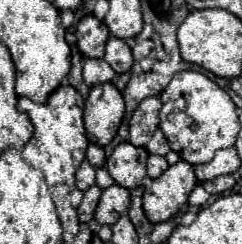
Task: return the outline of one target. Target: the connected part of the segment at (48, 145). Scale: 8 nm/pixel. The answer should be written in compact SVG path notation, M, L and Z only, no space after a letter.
M60 84L40 104L20 96L16 102L16 108L26 110L30 114L32 124L36 126L32 138L20 150L22 158L44 174L44 178L52 190L52 196L66 196L68 190L74 186L74 172L82 164L84 150L88 148L88 142L90 142L88 134L84 130L84 122L82 122L84 96L80 94L78 88L74 88L70 84Z

